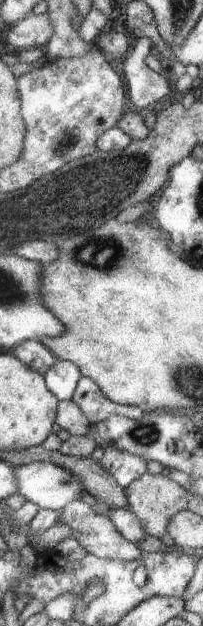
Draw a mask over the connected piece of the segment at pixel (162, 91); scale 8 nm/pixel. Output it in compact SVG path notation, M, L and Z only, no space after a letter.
M147 37L133 38L130 52L123 58L127 88L134 110L152 109L160 101L172 99L169 82L159 73L146 67L145 58L153 41Z

